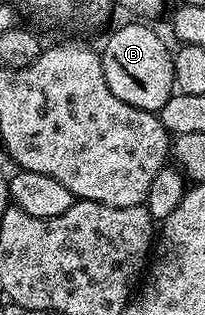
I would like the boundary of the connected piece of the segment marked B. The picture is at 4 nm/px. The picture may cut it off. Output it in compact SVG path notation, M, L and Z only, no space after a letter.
M127 21L124 27L119 27L107 39L107 44L101 47L101 58L103 61L103 72L105 73L105 81L109 85L109 89L113 89L113 97L121 97L121 101L125 101L125 105L133 105L137 109L145 109L146 111L159 112L165 105L165 101L169 101L169 97L176 94L175 90L175 74L173 73L172 48L167 48L167 43L154 31L154 26L148 25L143 21Z

